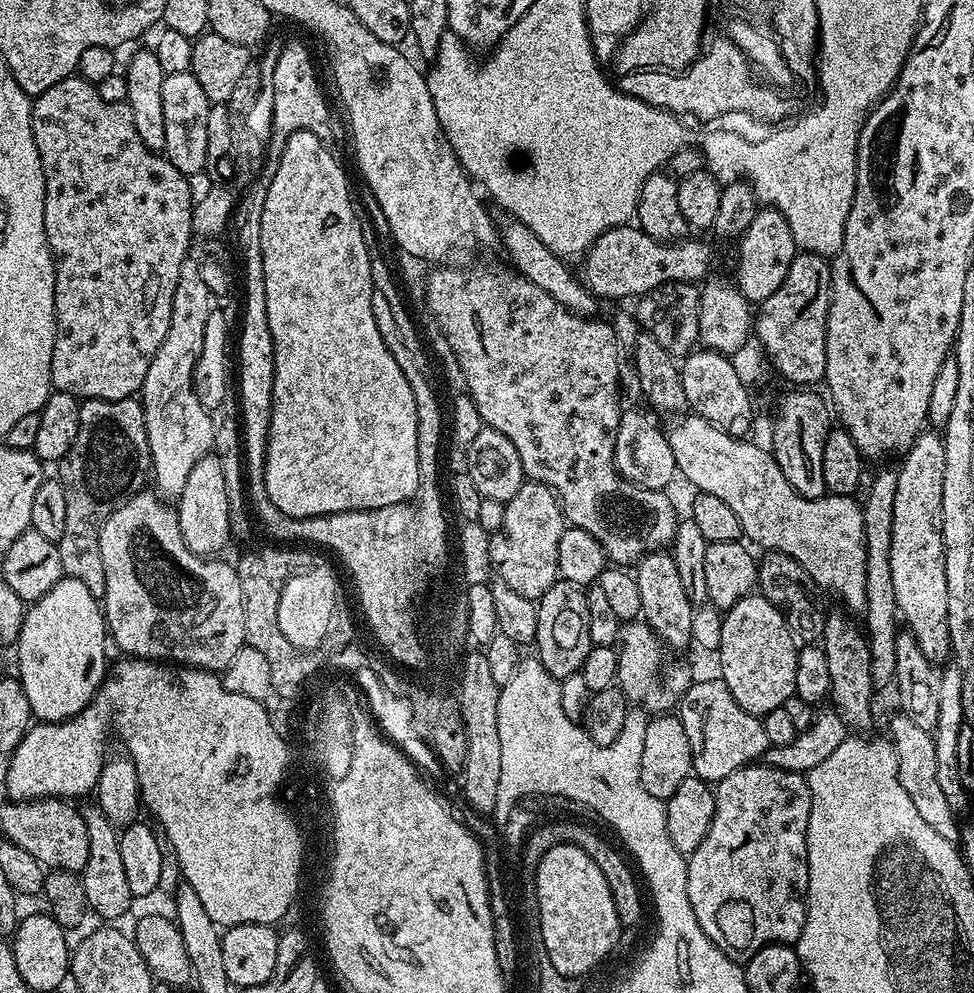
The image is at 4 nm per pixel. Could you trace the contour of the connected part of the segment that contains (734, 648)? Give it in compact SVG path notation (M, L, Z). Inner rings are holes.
M753 594L742 598L733 608L723 613L722 642L718 659L720 659L719 679L724 681L725 686L734 694L734 702L742 706L750 714L763 717L770 710L783 708L788 698L796 694L794 686L794 674L798 671L798 641L793 636L784 620L784 614L761 594Z

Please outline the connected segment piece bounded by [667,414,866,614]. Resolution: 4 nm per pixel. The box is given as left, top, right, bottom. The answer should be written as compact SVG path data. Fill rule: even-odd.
M688 414L680 419L684 418L667 429L677 473L685 476L696 492L714 494L722 498L722 502L727 502L738 522L742 522L744 536L753 545L761 544L769 553L780 552L794 558L820 590L837 596L849 613L863 613L866 602L866 530L862 528L862 504L851 496L825 494L817 500L800 496L792 489L790 482L786 482L782 470L778 470L778 462L767 447L747 444L747 439L726 434L701 416Z

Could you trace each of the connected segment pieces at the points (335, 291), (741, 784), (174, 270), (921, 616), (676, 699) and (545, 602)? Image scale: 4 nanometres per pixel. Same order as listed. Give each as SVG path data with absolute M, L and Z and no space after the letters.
M311 130L295 132L290 134L286 146L282 150L282 158L275 161L274 168L276 173L271 174L269 179L269 192L266 194L265 205L262 207L261 214L261 250L262 250L262 274L264 275L264 293L266 294L266 318L270 326L270 338L274 342L274 394L272 395L272 413L268 423L268 444L264 448L264 485L266 494L270 502L282 514L286 514L295 520L309 520L308 512L337 512L338 510L351 510L358 508L372 508L372 504L389 504L396 500L406 503L417 495L419 490L419 468L418 468L418 414L416 413L416 403L414 402L414 390L410 390L410 382L406 382L406 374L394 362L394 354L384 342L382 334L378 330L378 322L374 322L374 310L372 309L372 278L371 278L371 254L368 251L366 242L363 241L363 232L360 229L361 217L356 217L356 208L352 205L352 196L348 193L348 176L340 169L338 161L332 157L332 152L323 144L321 137Z
M749 766L734 770L734 774L726 774L726 778L715 781L714 791L714 818L710 822L710 830L706 830L706 838L702 838L702 846L694 850L687 857L688 877L686 878L686 894L690 898L690 906L694 906L694 918L698 918L698 926L726 954L737 962L747 962L758 954L768 944L795 945L800 939L804 923L808 917L808 909L805 901L808 898L808 823L810 822L810 810L812 809L812 795L808 789L807 779L799 772L787 772L781 768L769 768L767 766Z
M79 74L66 77L62 82L50 86L41 96L32 100L32 129L34 142L38 146L38 154L44 171L44 229L48 245L56 261L56 277L54 278L54 306L56 307L56 337L54 338L54 354L52 355L52 386L57 392L68 392L81 401L85 400L126 400L135 397L143 389L146 382L146 370L150 370L150 362L154 362L154 354L158 354L158 346L166 338L166 330L170 330L170 310L174 302L174 286L178 286L178 278L182 270L182 262L188 255L188 248L194 241L192 231L192 205L194 195L188 185L189 177L180 173L165 159L163 155L151 152L138 138L138 130L134 130L134 114L130 114L130 106L102 102L96 85L83 80Z
M936 430L921 432L898 464L894 534L890 534L890 575L894 578L894 598L899 619L918 642L922 654L926 654L926 658L933 662L944 662L952 656L944 553L942 482L945 470L943 435Z
M647 622L625 623L620 629L618 646L620 661L616 684L629 705L639 706L649 714L671 713L694 683L691 670L682 661L672 657L675 655L656 637Z
M557 582L546 594L540 597L538 610L538 634L534 641L535 659L546 666L555 680L564 681L566 677L579 673L586 662L586 654L594 646L590 638L590 614L588 613L588 594L581 585Z

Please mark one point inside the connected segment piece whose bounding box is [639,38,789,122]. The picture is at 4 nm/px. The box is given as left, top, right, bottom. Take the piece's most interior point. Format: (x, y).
(716, 84)

